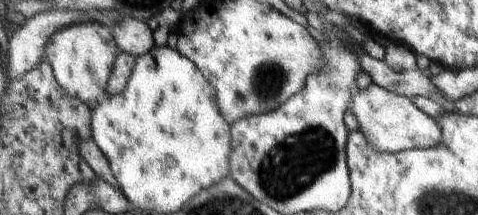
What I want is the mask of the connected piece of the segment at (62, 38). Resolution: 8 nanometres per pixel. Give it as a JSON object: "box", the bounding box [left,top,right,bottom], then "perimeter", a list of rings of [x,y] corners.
{"box":[43,22,119,106],"perimeter":[[[83,22],[52,33],[52,37],[46,41],[43,59],[50,65],[56,82],[65,93],[70,93],[72,97],[78,97],[84,104],[91,106],[105,96],[104,87],[112,73],[116,53],[119,52],[108,26]]]}

